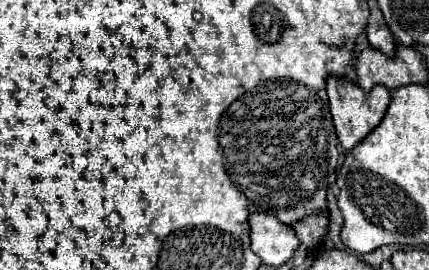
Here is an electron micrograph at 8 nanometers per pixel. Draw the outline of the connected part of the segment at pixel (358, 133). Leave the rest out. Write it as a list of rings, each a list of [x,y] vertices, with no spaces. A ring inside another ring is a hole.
[[[330,77],[326,91],[330,97],[330,113],[334,119],[340,145],[344,147],[344,151],[352,151],[374,127],[380,125],[390,103],[390,91],[382,85],[376,85],[370,93],[364,93],[356,83],[350,83],[348,79],[340,79],[340,77]]]

